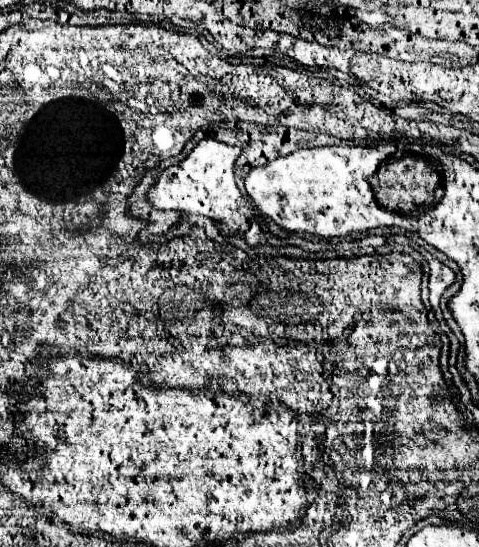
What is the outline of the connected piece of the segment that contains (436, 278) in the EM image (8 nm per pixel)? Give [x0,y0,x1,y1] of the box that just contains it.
[420,251,456,315]

